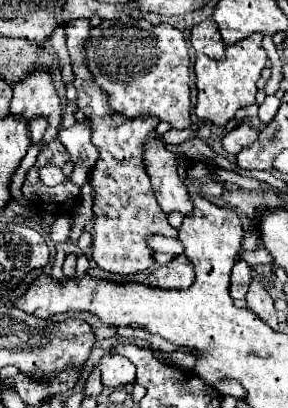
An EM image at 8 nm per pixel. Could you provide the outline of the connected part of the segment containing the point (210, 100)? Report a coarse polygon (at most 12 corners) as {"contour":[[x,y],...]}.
{"contour":[[255,33],[227,47],[225,61],[199,53],[201,121],[225,127],[255,103],[267,61]]}

